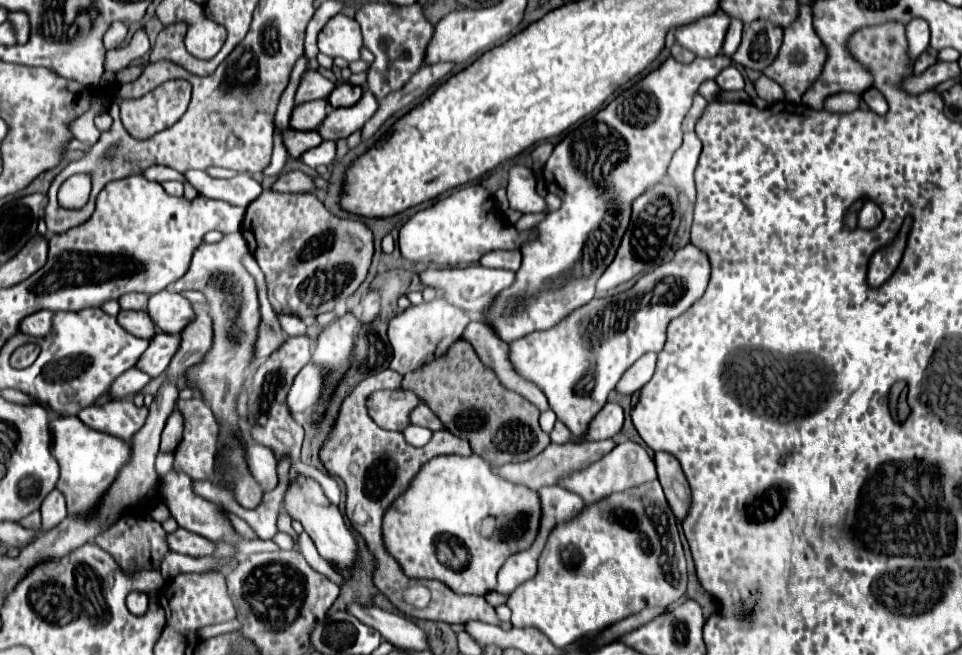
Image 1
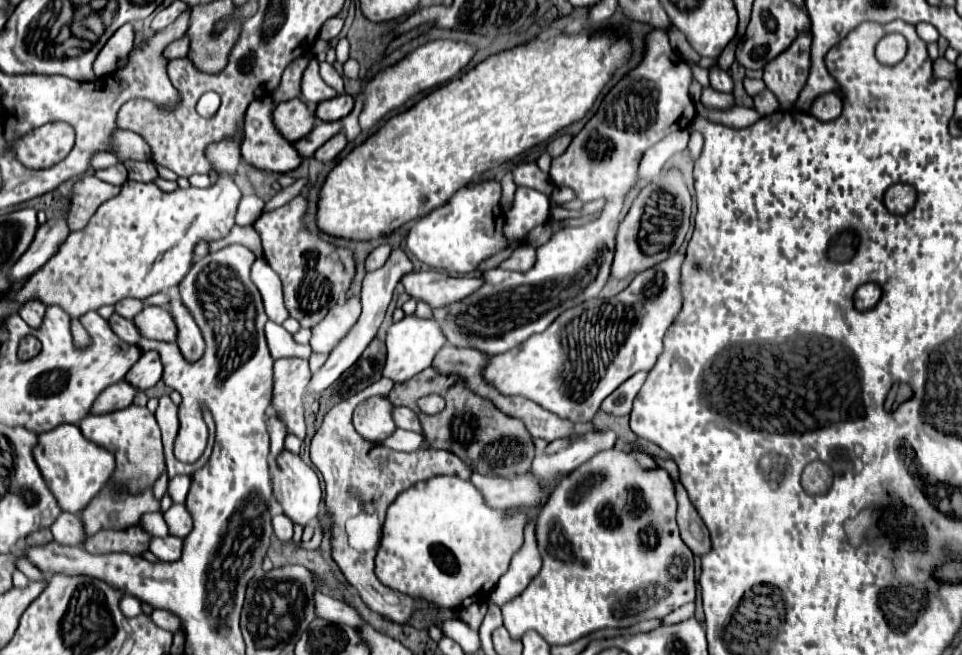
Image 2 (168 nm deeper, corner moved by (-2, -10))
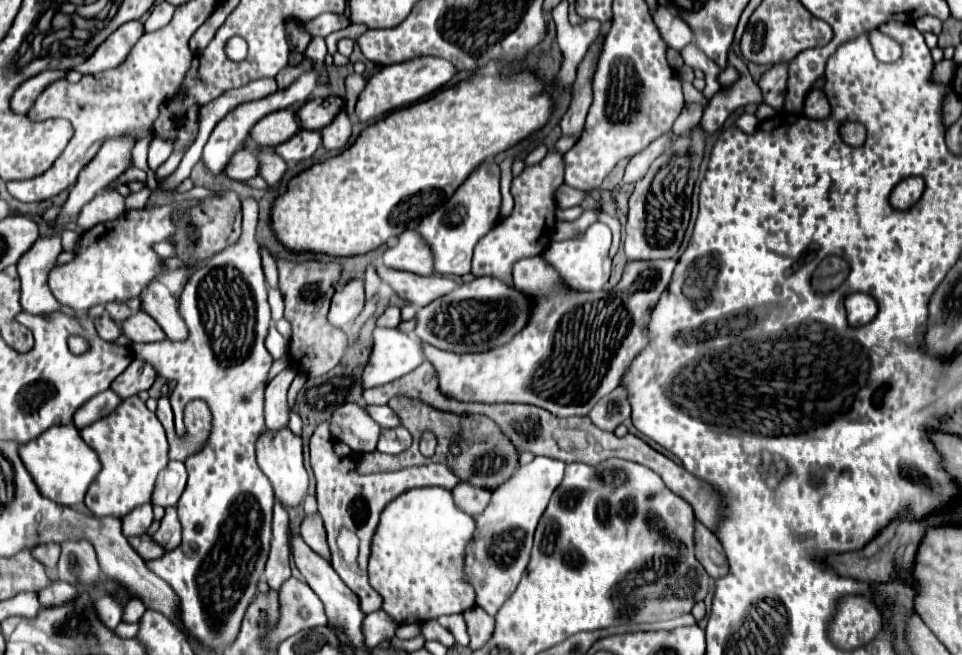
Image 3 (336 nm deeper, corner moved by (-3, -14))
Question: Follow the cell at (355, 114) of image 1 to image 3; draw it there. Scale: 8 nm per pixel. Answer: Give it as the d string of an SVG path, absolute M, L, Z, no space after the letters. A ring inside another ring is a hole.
M299 130L291 140L275 146L275 152L285 160L285 162L299 162L307 160L315 154L317 146L321 144L321 134L311 132L311 130Z

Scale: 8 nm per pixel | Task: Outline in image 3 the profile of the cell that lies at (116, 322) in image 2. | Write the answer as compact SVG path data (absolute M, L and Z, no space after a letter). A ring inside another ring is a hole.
M103 312L103 316L97 318L97 320L93 320L93 322L95 322L95 330L97 330L97 334L99 334L103 340L113 342L117 336L121 336L121 328L119 328L119 324L115 324L115 322L109 318L107 312Z

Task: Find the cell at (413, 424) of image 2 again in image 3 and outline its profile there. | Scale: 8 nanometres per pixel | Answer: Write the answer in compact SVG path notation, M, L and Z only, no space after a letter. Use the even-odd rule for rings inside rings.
M365 406L367 414L381 426L381 428L395 428L399 426L399 418L395 418L389 406Z

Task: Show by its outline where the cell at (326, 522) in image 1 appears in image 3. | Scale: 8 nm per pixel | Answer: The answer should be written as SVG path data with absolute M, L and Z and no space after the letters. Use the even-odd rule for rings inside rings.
M289 426L281 428L281 430L265 428L261 432L261 436L257 438L255 448L257 448L257 464L265 472L265 476L271 480L271 484L275 488L275 496L281 500L281 504L285 508L301 504L303 498L307 496L307 486L309 486L309 476L307 476L307 470L303 466L303 440L301 440L301 436L293 434L289 430Z

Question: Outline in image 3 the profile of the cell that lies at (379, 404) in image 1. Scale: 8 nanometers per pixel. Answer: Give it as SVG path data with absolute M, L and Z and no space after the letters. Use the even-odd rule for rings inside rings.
M343 404L331 416L331 436L355 452L373 452L381 426L369 418L365 406Z

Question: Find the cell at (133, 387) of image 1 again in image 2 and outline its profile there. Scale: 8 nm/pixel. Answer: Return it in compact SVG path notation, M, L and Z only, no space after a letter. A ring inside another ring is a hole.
M126 380L114 384L114 386L108 386L100 396L98 400L94 402L92 406L92 414L108 414L108 412L114 412L114 410L122 410L122 408L128 408L134 400L134 396L138 394L138 388L134 388L132 384L128 384Z

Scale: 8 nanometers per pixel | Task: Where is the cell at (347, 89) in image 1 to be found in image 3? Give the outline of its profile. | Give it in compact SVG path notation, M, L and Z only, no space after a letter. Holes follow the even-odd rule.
M317 96L307 100L301 108L297 108L295 116L299 120L299 126L303 130L321 130L339 114L339 110L345 106L345 100L339 96Z

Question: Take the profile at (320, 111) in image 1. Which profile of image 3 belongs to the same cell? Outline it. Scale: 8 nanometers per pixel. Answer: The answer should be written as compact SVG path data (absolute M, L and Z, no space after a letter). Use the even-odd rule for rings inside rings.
M277 110L275 114L267 114L267 118L261 118L251 128L249 138L261 146L277 146L281 142L287 142L293 134L297 134L297 130L299 122L295 118L295 112Z

